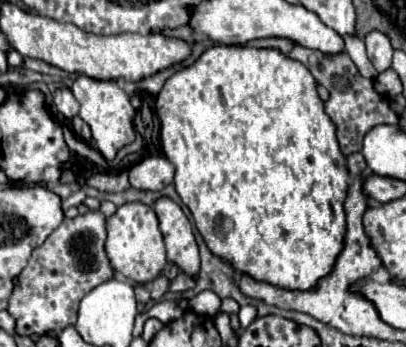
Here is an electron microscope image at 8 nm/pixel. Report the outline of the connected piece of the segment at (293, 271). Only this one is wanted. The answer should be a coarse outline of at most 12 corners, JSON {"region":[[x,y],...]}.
{"region":[[212,46],[155,98],[210,252],[286,290],[344,248],[310,70]]}

